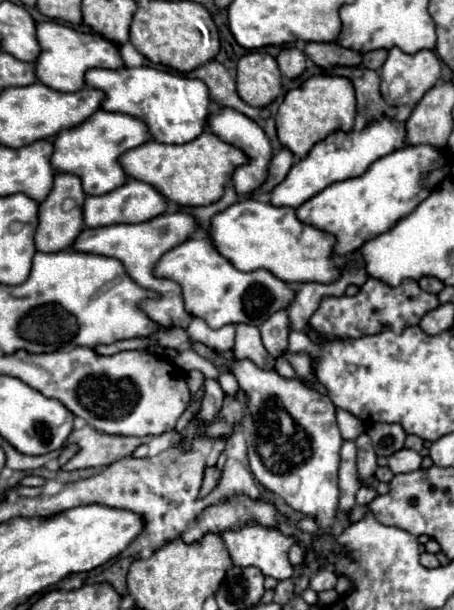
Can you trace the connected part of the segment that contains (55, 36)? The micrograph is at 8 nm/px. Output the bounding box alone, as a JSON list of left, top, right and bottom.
[36,22,124,92]

